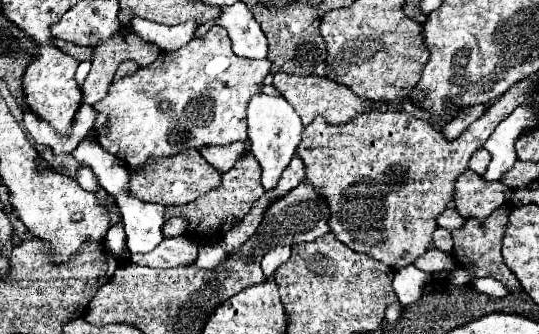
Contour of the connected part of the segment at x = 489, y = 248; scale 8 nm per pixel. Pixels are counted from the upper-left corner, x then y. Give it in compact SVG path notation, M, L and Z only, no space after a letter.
M509 204L501 206L485 222L477 222L475 218L469 218L463 228L459 228L459 230L453 232L453 240L455 240L453 258L457 260L459 266L471 268L475 272L475 276L491 276L491 278L499 280L501 284L509 286L509 290L521 292L521 284L517 282L515 274L511 274L511 270L505 266L503 256L501 256L501 240L505 236L505 226L507 226L507 214L509 214L509 210L511 210Z

